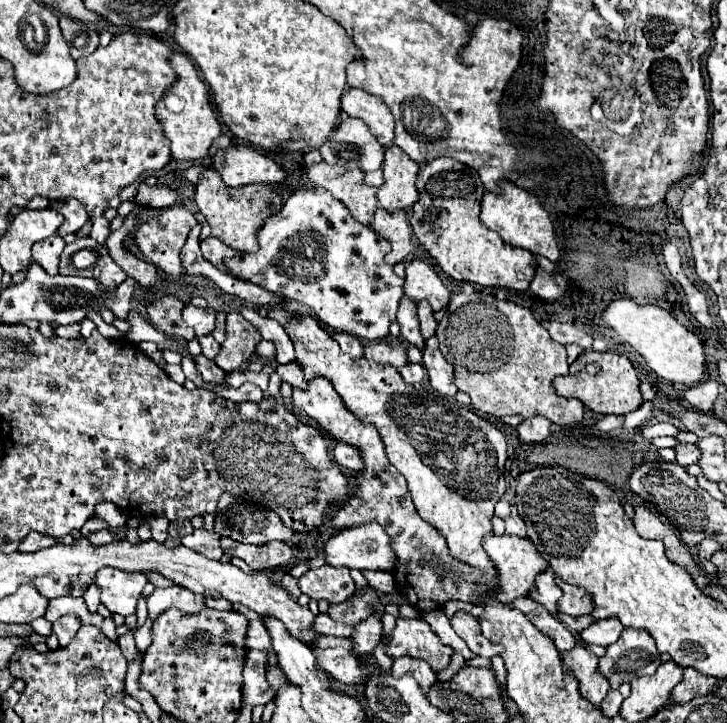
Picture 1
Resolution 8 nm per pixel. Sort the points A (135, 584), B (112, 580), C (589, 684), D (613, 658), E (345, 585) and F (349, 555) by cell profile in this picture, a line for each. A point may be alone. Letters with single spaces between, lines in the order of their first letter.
A B
C
D
E
F

